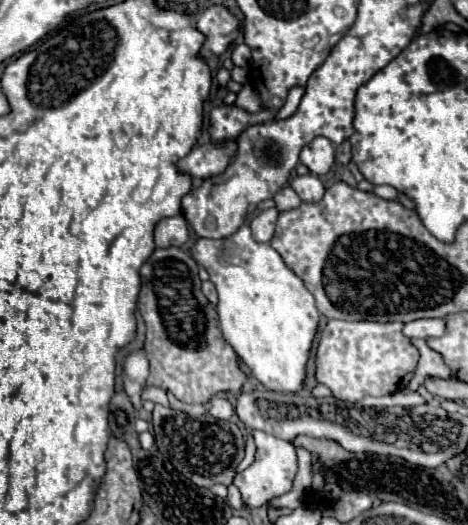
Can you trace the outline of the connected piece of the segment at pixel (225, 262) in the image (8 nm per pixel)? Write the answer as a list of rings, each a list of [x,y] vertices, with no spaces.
[[[242,225],[234,235],[226,239],[218,239],[218,241],[198,239],[192,247],[192,257],[198,265],[202,265],[208,271],[210,281],[216,285],[218,319],[224,339],[234,347],[238,357],[250,367],[254,377],[272,391],[284,391],[284,393],[300,391],[304,383],[308,353],[320,319],[316,301],[312,293],[306,289],[304,281],[284,263],[284,259],[272,245],[254,241],[248,225]]]

